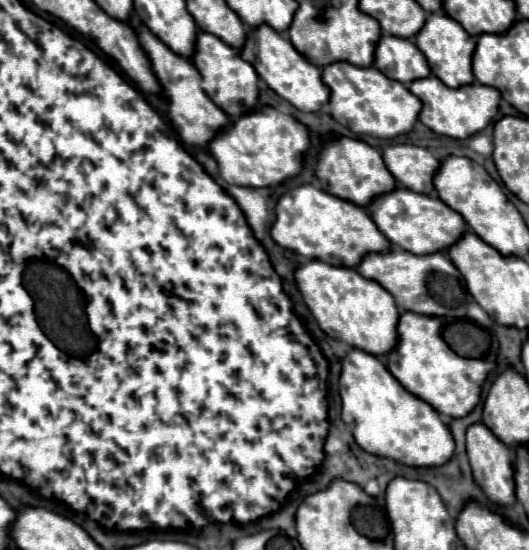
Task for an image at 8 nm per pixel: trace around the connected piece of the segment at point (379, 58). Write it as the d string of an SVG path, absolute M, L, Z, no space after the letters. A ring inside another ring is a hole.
M383 35L375 51L375 67L389 79L409 85L431 73L425 55L409 39Z

